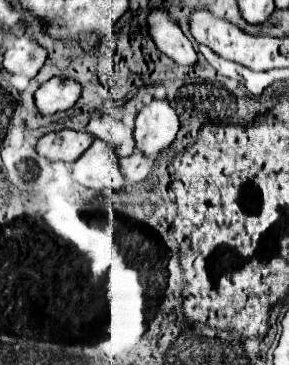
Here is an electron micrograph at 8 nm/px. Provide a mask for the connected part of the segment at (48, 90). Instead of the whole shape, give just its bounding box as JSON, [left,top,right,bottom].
[35,77,83,115]

